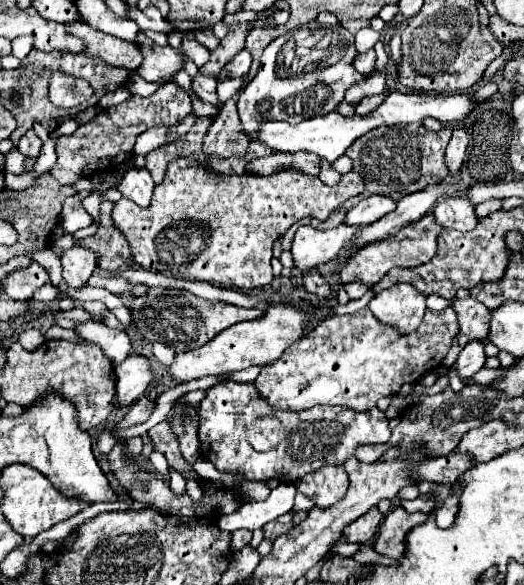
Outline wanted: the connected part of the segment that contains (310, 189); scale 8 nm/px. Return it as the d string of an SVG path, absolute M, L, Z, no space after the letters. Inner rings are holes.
M176 159L168 165L164 181L156 185L150 207L142 209L122 197L114 203L112 219L128 239L134 261L144 269L248 291L272 281L272 243L296 221L302 217L324 221L346 199L362 191L364 179L354 171L330 187L294 169L268 177L254 173L210 177L198 163Z

